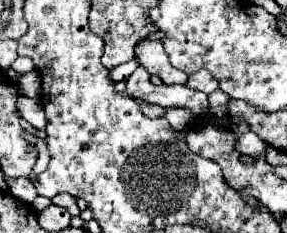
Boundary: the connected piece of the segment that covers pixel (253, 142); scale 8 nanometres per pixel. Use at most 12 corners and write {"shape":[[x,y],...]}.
{"shape":[[254,132],[236,134],[240,154],[264,156],[268,144]]}

